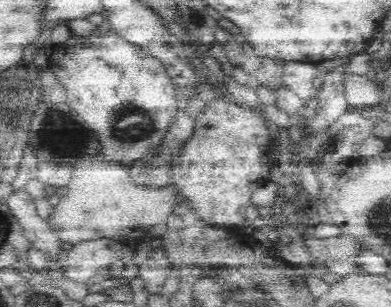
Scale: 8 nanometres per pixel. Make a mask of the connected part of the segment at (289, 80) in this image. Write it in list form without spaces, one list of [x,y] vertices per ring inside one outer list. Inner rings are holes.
[[[286,62],[283,74],[283,86],[292,90],[304,104],[316,98],[314,79],[316,65],[301,62]]]

